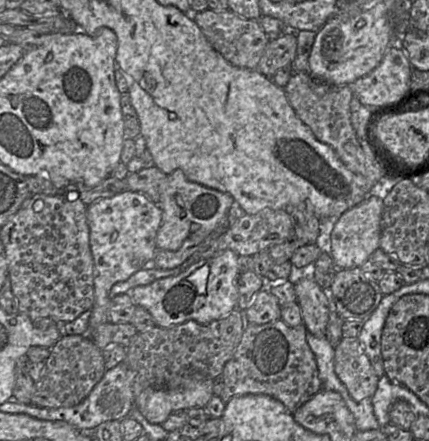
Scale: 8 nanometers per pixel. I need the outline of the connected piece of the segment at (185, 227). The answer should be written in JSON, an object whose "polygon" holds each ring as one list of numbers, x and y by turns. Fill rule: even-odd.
{"polygon":[[181,169,168,175,157,205,162,210,162,223,156,237,156,246,170,251,178,250,190,236,207,237,230,212,238,209,231,195,188,180]]}

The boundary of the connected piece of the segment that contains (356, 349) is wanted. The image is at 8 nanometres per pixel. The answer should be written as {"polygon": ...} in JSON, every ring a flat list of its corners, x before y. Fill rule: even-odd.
{"polygon":[[343,337,334,347,334,370,355,401,371,398,379,377,356,337]]}

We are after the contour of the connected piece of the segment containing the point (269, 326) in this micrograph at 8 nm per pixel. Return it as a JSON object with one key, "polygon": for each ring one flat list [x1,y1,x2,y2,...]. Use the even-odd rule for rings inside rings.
{"polygon":[[282,319,262,325,249,324,221,378,224,403,232,397,248,394,269,395,284,404,292,414,322,389,315,356,306,341,304,323,290,327]]}

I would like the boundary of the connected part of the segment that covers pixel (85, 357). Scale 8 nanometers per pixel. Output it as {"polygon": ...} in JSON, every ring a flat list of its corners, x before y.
{"polygon":[[62,335,50,349,45,371,35,383,30,405,40,408,73,407,82,402,106,372,103,350,89,335]]}

